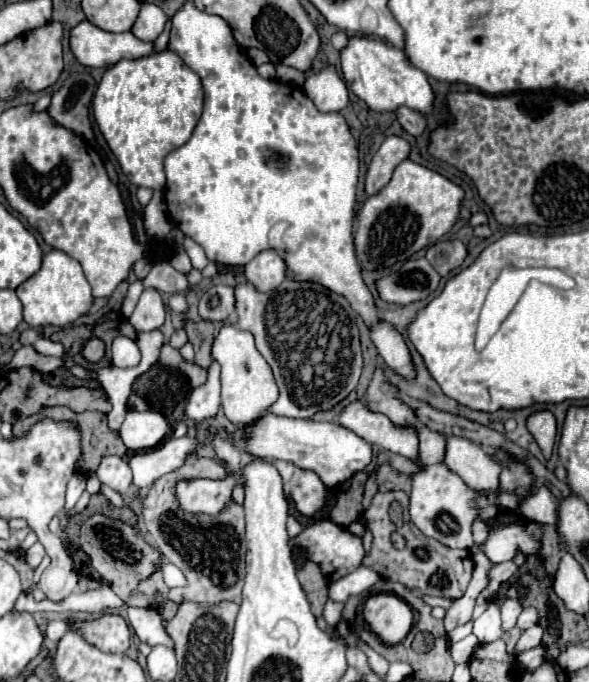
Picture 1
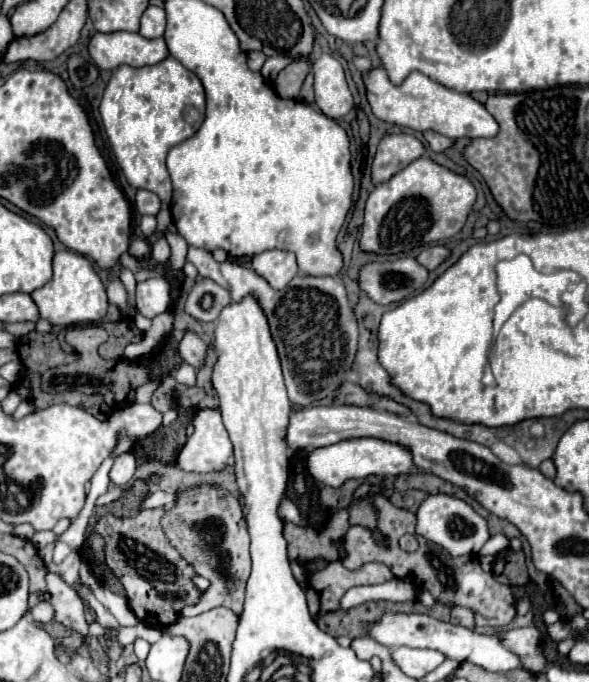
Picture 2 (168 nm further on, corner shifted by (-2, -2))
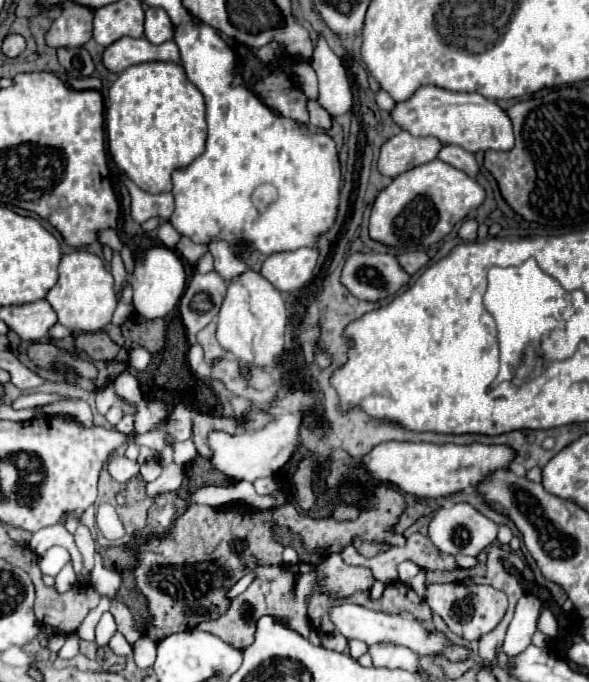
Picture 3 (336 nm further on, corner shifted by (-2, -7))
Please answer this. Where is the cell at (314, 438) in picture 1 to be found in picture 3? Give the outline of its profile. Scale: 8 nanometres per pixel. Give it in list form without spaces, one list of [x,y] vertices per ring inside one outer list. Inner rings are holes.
[[[386,442],[376,446],[364,462],[364,468],[378,480],[392,482],[406,494],[418,498],[448,498],[464,488],[476,488],[488,474],[508,470],[516,450],[510,446],[490,444],[426,444],[426,442]]]

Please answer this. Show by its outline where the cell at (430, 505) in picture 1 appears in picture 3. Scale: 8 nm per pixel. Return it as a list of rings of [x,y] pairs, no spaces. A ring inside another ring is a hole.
[[[458,502],[448,508],[440,508],[434,512],[432,522],[428,526],[428,536],[436,544],[440,552],[446,554],[464,554],[464,556],[478,556],[486,546],[490,546],[496,540],[498,534],[498,524],[494,524],[490,518],[480,514],[474,506],[466,502]]]

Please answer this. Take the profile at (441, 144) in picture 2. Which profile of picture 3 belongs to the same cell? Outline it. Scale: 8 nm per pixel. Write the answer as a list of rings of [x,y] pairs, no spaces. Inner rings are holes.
[[[446,144],[446,146],[440,150],[438,158],[444,160],[444,162],[448,162],[448,164],[452,164],[452,166],[456,166],[458,170],[466,172],[466,174],[472,176],[472,178],[478,176],[478,164],[476,164],[474,154],[462,150],[460,146],[450,146],[450,144]]]

